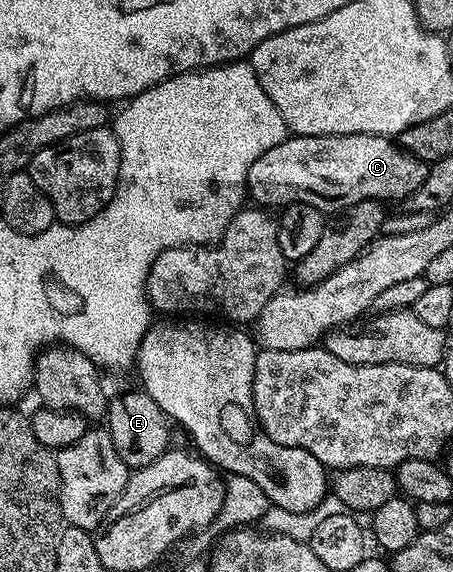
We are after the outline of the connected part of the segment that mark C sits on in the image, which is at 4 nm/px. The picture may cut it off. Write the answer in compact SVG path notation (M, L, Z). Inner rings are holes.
M324 134L323 136L290 136L285 141L267 148L255 164L251 164L245 189L248 197L253 198L258 207L284 208L297 202L311 204L323 212L336 210L342 212L349 206L369 199L388 200L401 198L407 200L423 183L429 171L426 163L420 162L408 150L402 148L393 138L371 136L370 134Z

